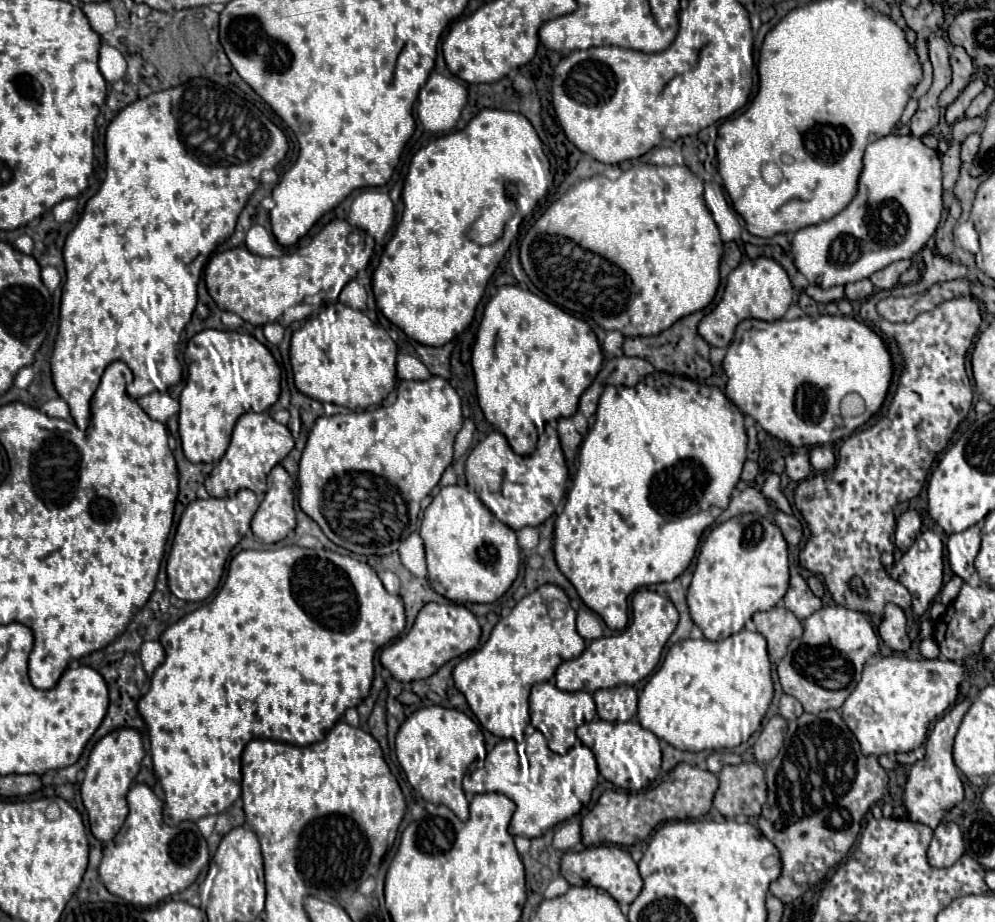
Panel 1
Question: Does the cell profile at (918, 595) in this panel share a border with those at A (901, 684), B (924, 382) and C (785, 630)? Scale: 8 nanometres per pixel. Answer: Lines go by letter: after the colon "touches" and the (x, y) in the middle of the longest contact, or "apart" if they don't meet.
A: apart
B: touches (901, 584)
C: apart

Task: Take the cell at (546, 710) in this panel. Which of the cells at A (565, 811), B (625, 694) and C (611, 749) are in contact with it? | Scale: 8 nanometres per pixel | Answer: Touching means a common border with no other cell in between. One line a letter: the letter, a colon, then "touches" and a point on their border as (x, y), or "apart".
A: touches (548, 746)
B: touches (595, 705)
C: touches (584, 723)

